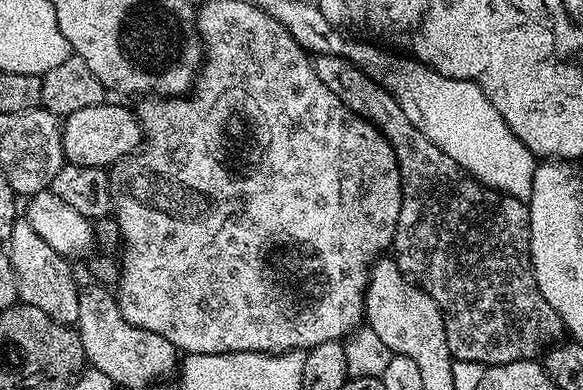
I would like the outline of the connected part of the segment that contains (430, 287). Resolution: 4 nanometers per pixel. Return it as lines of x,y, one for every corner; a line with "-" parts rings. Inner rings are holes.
322,54
312,60
312,69
338,102
370,121
384,135
390,150
394,150
400,171
400,209
390,252
398,270
438,302
453,361
465,360
468,364
493,368
519,360
536,360
560,344
566,336
564,323
562,318
558,318
554,306
542,298
542,290
538,290
538,282
534,278
527,203
487,188
460,168
454,158
442,154
442,150
438,150
438,146
434,146
434,142
430,142
430,138
426,138
426,134
406,118
402,106
398,106
392,94
361,68
356,68
354,62
346,62
346,58
338,58
334,54

